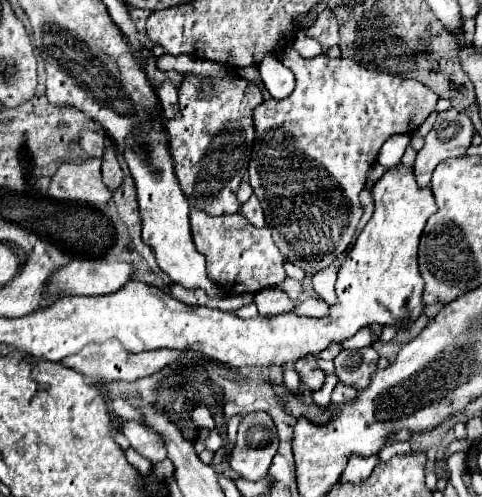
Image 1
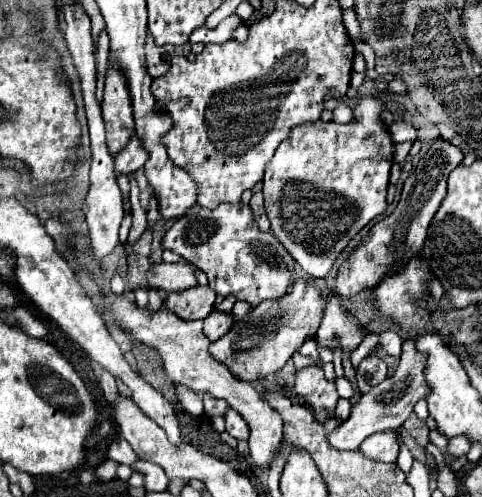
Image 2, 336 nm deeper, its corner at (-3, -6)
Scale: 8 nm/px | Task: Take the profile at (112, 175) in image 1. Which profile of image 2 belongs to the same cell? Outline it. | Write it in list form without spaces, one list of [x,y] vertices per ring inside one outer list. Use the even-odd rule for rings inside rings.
[[[108,60],[102,116],[106,124],[106,144],[112,154],[118,154],[132,134],[134,122],[130,102],[128,86],[124,86],[124,74],[120,74],[120,70],[112,70],[112,60]]]

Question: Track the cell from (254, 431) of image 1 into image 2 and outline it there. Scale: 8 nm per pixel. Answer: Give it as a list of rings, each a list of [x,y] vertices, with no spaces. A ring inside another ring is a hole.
[[[230,408],[230,410],[224,414],[224,420],[226,420],[226,432],[228,432],[230,436],[234,436],[236,440],[246,440],[246,438],[248,438],[248,434],[250,434],[248,424],[244,422],[244,418],[242,418],[240,414],[236,414],[236,410]]]

